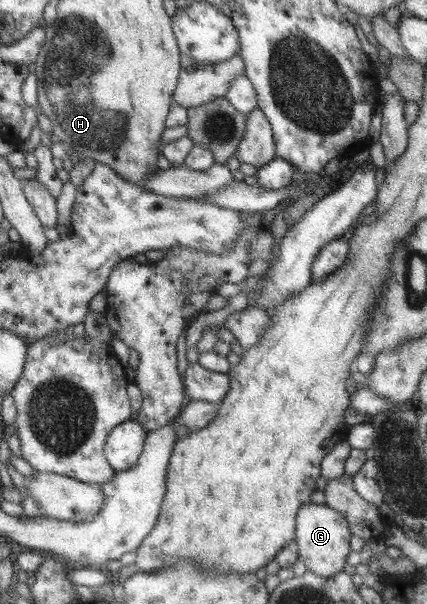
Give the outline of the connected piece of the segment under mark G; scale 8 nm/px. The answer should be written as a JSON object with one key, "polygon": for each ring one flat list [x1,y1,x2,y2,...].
{"polygon":[[309,502,299,506,295,519,295,538,298,555,303,559,306,571,313,572,315,575,333,575,343,570,347,553,349,553,349,538,347,521,342,515,332,507,323,504]]}

